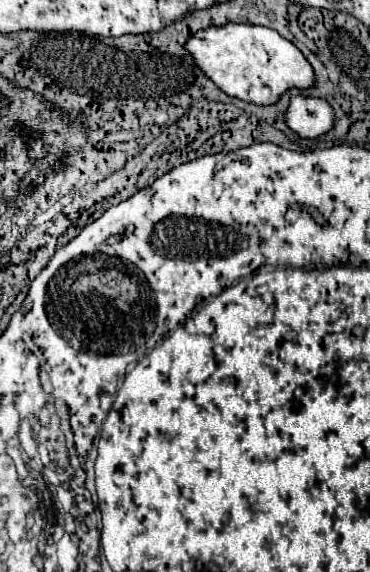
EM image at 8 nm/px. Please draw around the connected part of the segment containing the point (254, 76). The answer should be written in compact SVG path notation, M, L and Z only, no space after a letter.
M228 22L224 26L204 28L186 40L184 50L222 92L244 102L274 104L286 90L314 84L314 70L304 54L276 30L266 26Z

